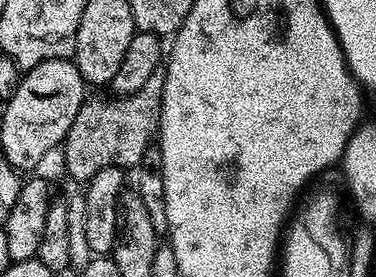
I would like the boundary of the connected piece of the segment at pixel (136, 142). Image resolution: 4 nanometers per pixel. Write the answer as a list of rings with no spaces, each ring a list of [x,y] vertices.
[[[163,67],[156,68],[136,93],[117,95],[112,100],[85,99],[62,145],[64,168],[74,179],[87,182],[98,174],[98,170],[131,170],[143,161],[148,149],[153,147],[160,126],[164,73]]]

